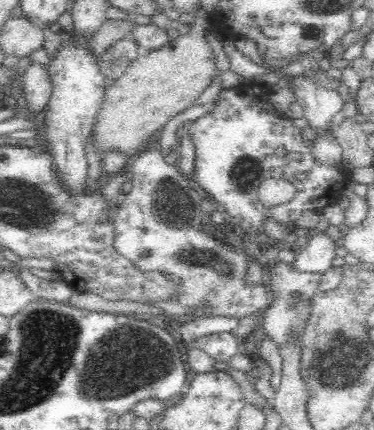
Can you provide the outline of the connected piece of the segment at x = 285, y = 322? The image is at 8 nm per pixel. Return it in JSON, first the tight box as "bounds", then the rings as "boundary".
{"bounds":[260,259,325,345],"boundary":[[[284,259],[271,267],[271,284],[269,288],[271,289],[273,302],[265,316],[261,318],[260,325],[268,338],[272,338],[280,345],[289,327],[294,329],[307,322],[311,293],[317,289],[317,286],[323,280],[323,276],[325,276],[325,272],[307,272],[307,274],[292,272],[288,268],[288,261]]]}

